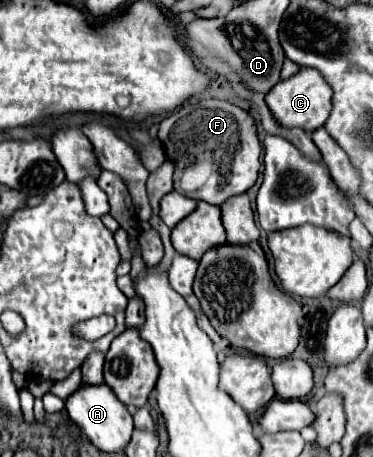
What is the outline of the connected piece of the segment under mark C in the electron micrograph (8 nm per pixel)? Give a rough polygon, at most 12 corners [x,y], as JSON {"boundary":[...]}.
{"boundary":[[315,69],[279,81],[265,101],[279,125],[313,133],[333,109]]}

